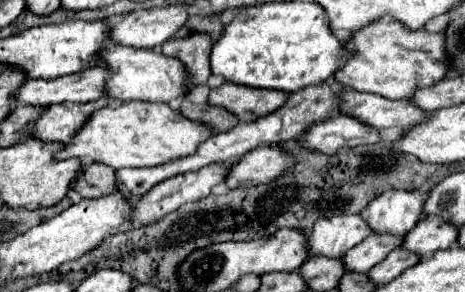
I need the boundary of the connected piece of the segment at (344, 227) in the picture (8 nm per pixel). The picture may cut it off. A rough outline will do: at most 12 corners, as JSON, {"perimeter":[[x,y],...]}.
{"perimeter":[[360,214],[324,218],[308,254],[342,258],[370,228]]}

